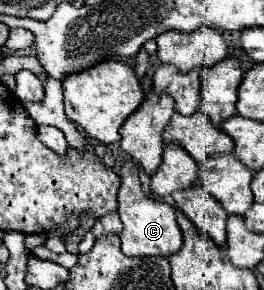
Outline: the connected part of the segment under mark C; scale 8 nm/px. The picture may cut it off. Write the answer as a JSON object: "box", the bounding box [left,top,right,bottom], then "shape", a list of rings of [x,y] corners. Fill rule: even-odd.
{"box":[118,162,182,256],"shape":[[[124,162],[122,170],[122,186],[118,192],[118,214],[124,224],[122,230],[122,252],[126,256],[172,256],[182,248],[182,230],[176,222],[176,210],[166,202],[156,202],[148,198],[142,190],[142,182],[138,176],[138,168],[134,162]]]}

